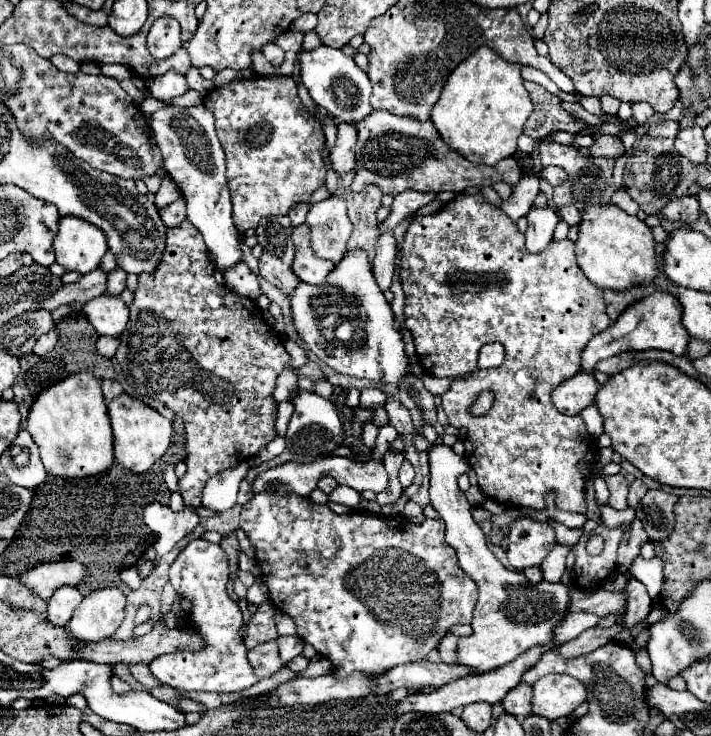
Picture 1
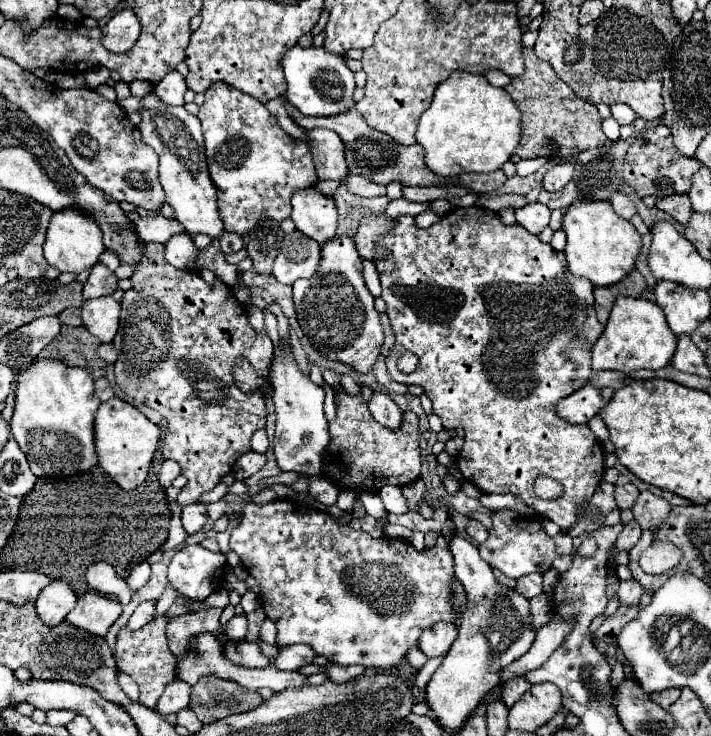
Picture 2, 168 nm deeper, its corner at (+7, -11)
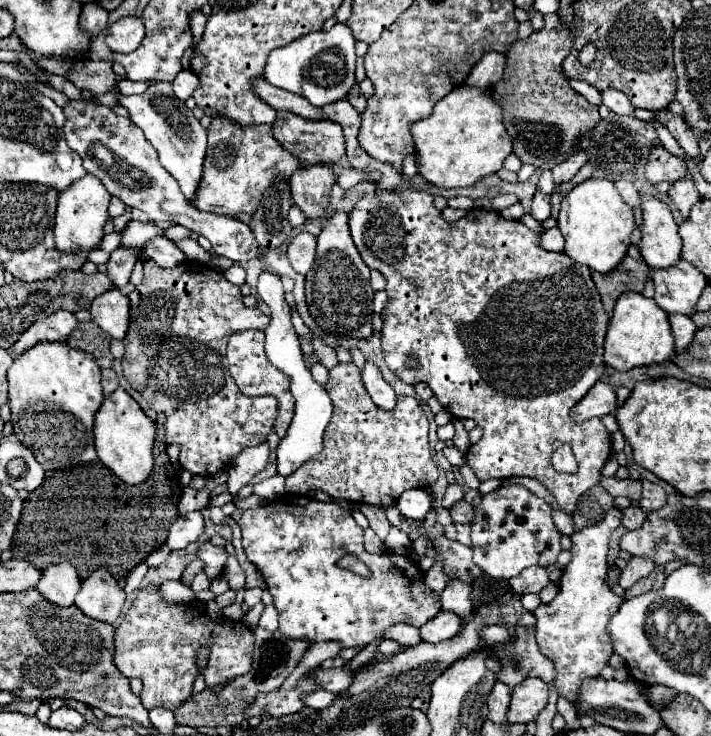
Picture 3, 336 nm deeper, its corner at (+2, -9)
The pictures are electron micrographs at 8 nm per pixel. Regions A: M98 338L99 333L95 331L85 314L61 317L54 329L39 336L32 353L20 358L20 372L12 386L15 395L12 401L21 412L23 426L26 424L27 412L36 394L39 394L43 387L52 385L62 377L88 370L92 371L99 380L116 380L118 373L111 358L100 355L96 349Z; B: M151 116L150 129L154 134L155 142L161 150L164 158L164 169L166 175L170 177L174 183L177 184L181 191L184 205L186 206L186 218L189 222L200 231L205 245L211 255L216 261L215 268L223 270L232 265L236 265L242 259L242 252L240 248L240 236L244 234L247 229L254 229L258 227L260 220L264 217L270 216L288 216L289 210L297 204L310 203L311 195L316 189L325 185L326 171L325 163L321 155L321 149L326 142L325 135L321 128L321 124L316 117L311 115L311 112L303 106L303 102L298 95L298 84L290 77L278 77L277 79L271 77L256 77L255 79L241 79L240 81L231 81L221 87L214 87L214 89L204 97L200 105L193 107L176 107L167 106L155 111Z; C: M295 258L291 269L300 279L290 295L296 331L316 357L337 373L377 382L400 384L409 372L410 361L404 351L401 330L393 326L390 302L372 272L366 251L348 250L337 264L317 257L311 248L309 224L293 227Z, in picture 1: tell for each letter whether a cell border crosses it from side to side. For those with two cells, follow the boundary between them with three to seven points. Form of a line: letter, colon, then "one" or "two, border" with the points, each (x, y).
A: two, border (54, 328), (57, 333), (57, 339), (53, 346), (42, 355), (32, 352)
B: two, border (202, 101), (213, 115), (215, 133), (224, 153), (231, 217), (241, 234)
C: two, border (335, 264), (319, 284), (300, 281)

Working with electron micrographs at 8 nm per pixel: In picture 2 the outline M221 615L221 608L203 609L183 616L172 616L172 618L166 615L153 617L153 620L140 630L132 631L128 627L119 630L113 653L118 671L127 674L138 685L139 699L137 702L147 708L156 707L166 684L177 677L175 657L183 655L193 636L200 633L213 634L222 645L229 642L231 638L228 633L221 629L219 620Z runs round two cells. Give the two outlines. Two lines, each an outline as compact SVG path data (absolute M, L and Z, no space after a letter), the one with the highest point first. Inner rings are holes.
M210 608L169 618L165 631L169 650L174 657L183 655L190 638L200 633L213 634L222 645L229 642L231 638L228 633L221 629L221 615L221 608Z
M166 615L153 617L146 626L140 630L132 631L128 627L121 628L117 634L115 644L115 661L118 671L122 671L138 685L139 699L137 702L144 707L154 709L160 696L162 696L164 687L177 677L176 659L173 652L170 652L166 638Z

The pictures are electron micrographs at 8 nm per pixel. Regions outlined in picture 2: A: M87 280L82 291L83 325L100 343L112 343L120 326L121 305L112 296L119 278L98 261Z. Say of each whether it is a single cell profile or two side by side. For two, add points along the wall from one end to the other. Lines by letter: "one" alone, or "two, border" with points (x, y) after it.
A: two, border (111, 295), (93, 297), (83, 301)

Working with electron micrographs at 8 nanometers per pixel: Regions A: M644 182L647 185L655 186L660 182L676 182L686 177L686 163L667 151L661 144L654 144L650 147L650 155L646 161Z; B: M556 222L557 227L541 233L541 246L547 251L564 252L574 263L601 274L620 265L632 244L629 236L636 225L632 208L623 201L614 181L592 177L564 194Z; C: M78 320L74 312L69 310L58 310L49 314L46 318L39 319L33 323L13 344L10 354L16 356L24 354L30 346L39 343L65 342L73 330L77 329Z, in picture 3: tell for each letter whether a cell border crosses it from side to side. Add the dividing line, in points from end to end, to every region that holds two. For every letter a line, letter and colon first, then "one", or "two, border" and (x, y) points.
A: one
B: two, border (557, 226), (563, 239), (564, 251)
C: one

